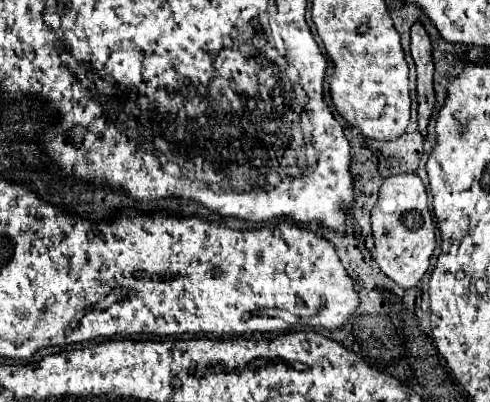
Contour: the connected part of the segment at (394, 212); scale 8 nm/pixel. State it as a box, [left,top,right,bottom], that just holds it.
[370,173,436,287]

